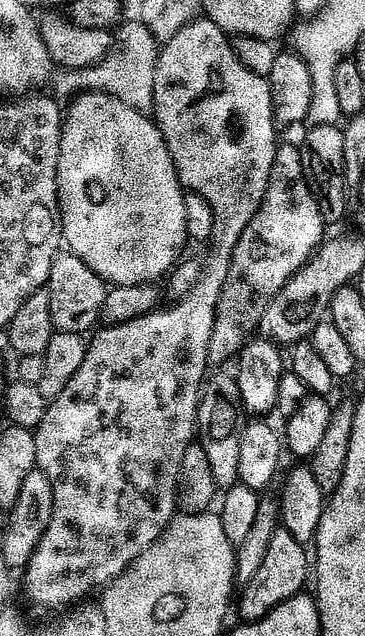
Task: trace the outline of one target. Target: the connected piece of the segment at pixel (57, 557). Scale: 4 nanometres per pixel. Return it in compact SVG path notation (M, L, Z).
M208 18L193 20L186 28L179 30L179 34L175 34L175 38L171 38L163 45L161 57L157 60L157 69L155 70L155 102L151 112L155 117L157 129L161 131L167 142L169 153L177 167L177 176L181 179L181 187L185 189L186 193L202 196L215 214L215 230L211 241L213 253L207 258L204 257L205 269L203 274L199 278L199 282L195 282L193 289L176 302L173 302L170 308L168 306L162 307L156 312L149 312L143 318L135 318L126 324L102 327L92 337L94 340L90 339L88 341L89 349L87 350L87 358L83 358L83 366L79 366L75 378L71 378L71 382L67 382L67 390L63 390L63 394L59 394L51 401L43 422L35 429L37 468L43 474L47 474L47 478L51 482L51 490L55 494L55 510L51 514L51 526L47 526L47 530L31 558L29 567L24 569L23 576L25 576L26 598L35 607L42 608L45 612L58 611L57 613L60 613L62 610L72 609L74 606L80 605L86 598L92 597L89 595L92 594L93 588L98 588L98 590L108 588L124 572L128 572L129 567L142 554L147 550L151 550L151 546L155 546L155 542L159 542L159 538L169 529L169 525L173 523L179 512L181 471L189 453L189 445L194 443L195 437L198 435L197 411L201 405L201 393L205 386L207 373L211 368L209 358L211 336L215 334L217 311L227 286L227 278L231 275L233 251L235 246L239 246L239 238L243 238L243 230L247 230L247 226L251 226L251 218L255 218L259 206L263 206L271 182L271 170L275 166L275 154L279 147L279 139L277 140L279 125L276 116L273 114L273 87L270 86L266 77L255 74L241 61L240 57L237 56L236 47L231 43L231 40L229 44L229 40L230 37L227 33L213 20Z

